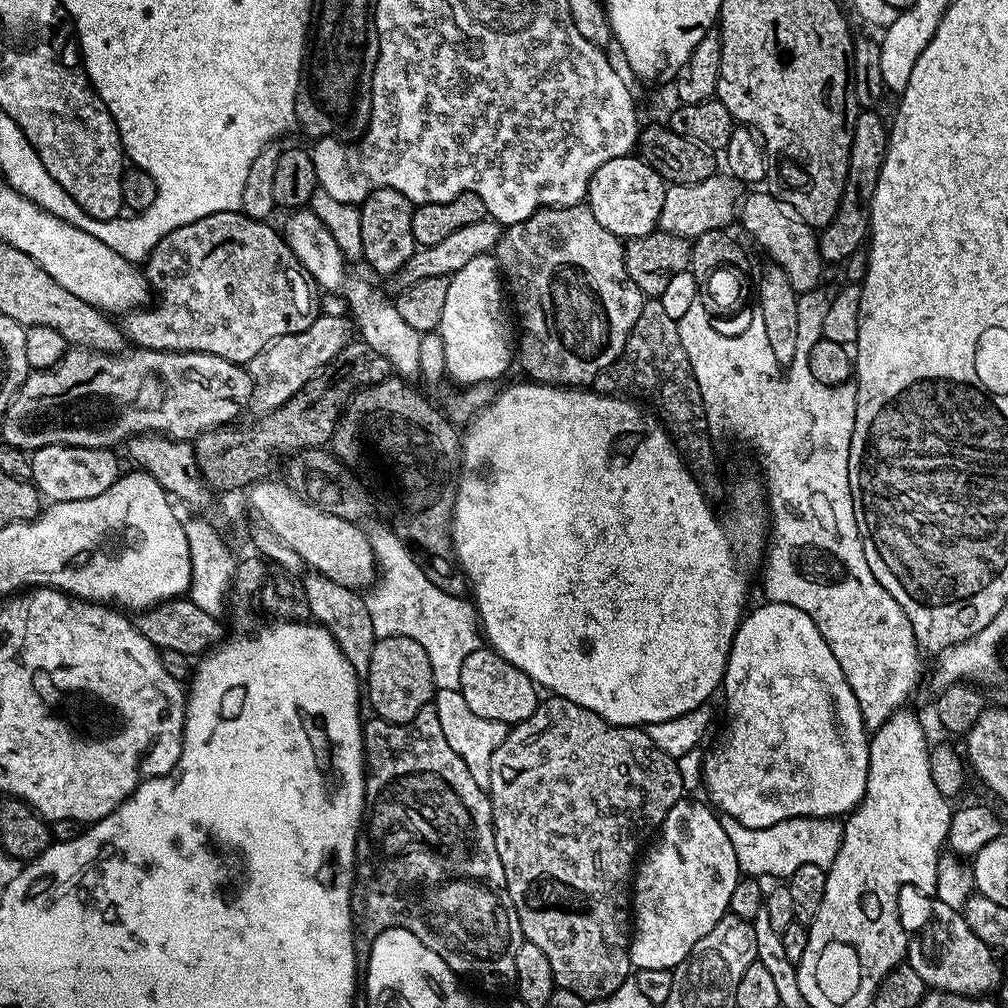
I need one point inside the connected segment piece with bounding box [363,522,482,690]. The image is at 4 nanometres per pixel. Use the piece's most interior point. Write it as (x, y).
(404, 602)

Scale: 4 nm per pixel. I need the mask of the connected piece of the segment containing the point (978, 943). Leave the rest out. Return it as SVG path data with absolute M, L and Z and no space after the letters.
M939 902L933 903L930 910L936 920L930 921L917 936L909 939L906 963L918 973L918 978L922 978L929 989L937 992L981 998L992 994L1000 984L997 953L970 930L959 911Z

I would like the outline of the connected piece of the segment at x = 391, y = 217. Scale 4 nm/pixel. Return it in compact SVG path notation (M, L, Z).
M379 188L374 190L359 205L360 214L360 250L365 260L380 276L391 277L404 267L406 261L417 250L412 225L412 209L414 205L398 190Z

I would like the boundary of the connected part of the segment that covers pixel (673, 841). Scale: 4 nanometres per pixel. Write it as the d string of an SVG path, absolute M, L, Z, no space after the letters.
M682 798L666 814L658 832L660 841L648 852L648 857L639 861L634 872L634 887L630 892L630 908L634 913L634 931L630 936L628 953L633 969L674 970L690 954L690 950L718 922L729 915L728 903L734 886L742 878L738 862L735 860L734 846L720 825L720 816L707 803Z

